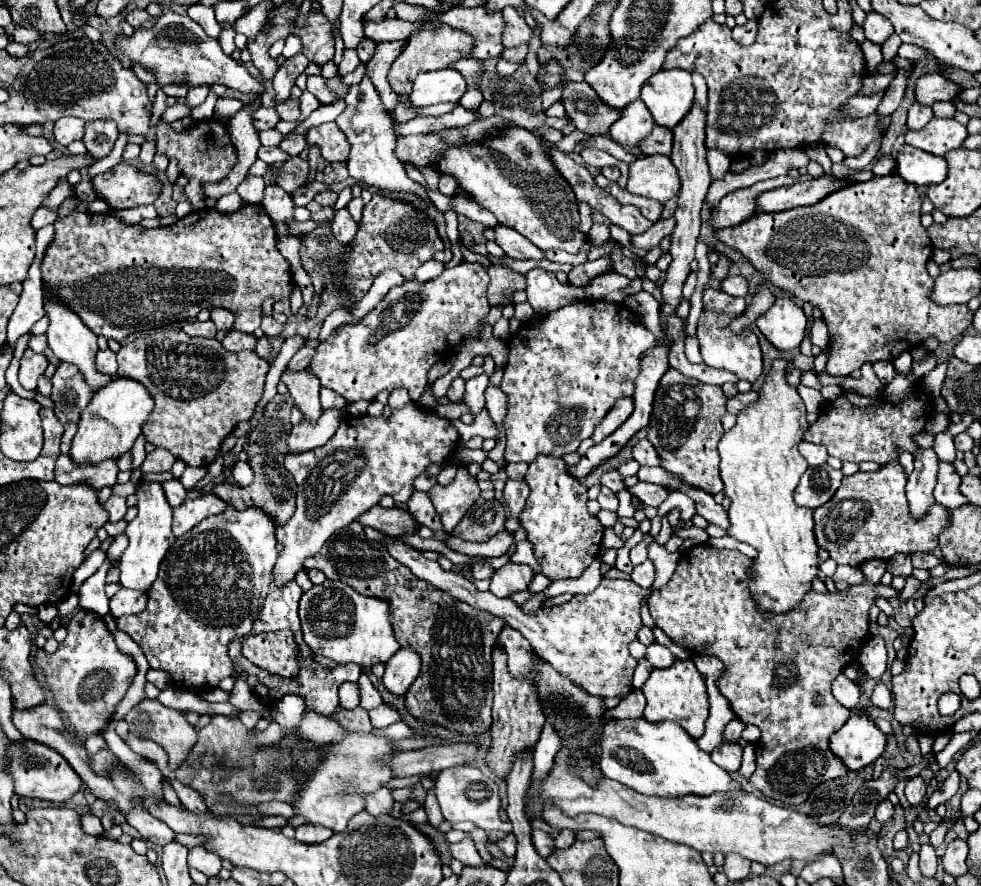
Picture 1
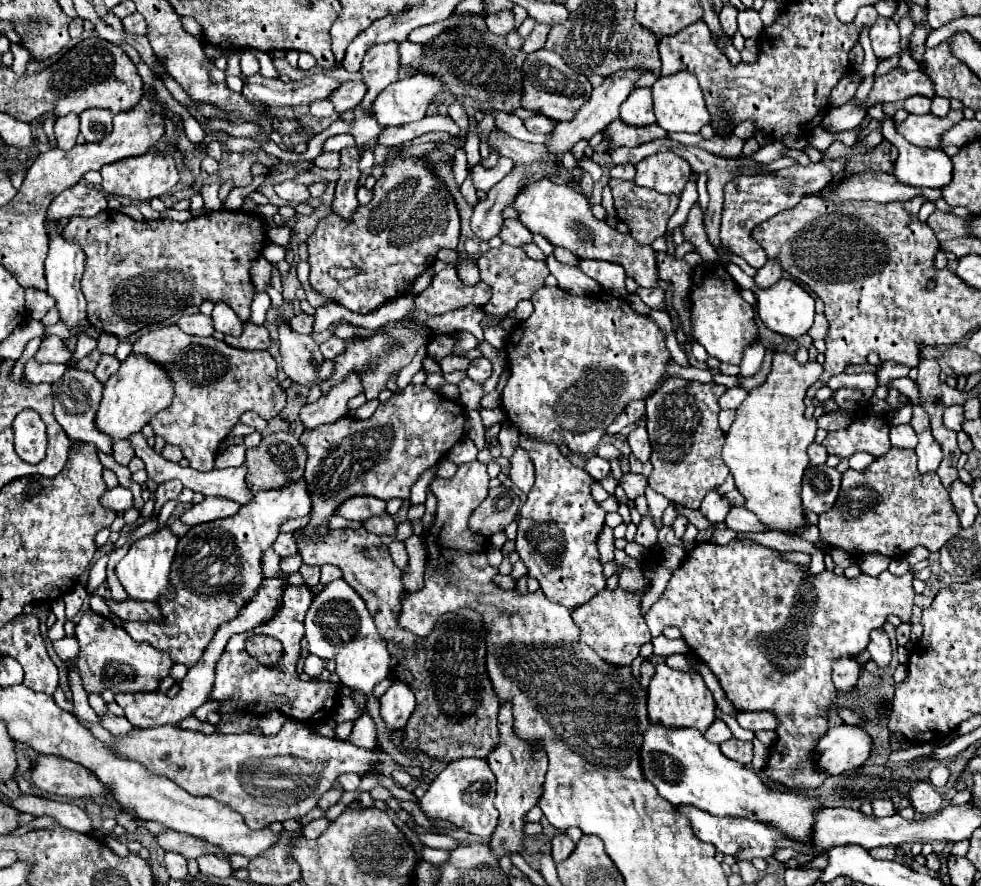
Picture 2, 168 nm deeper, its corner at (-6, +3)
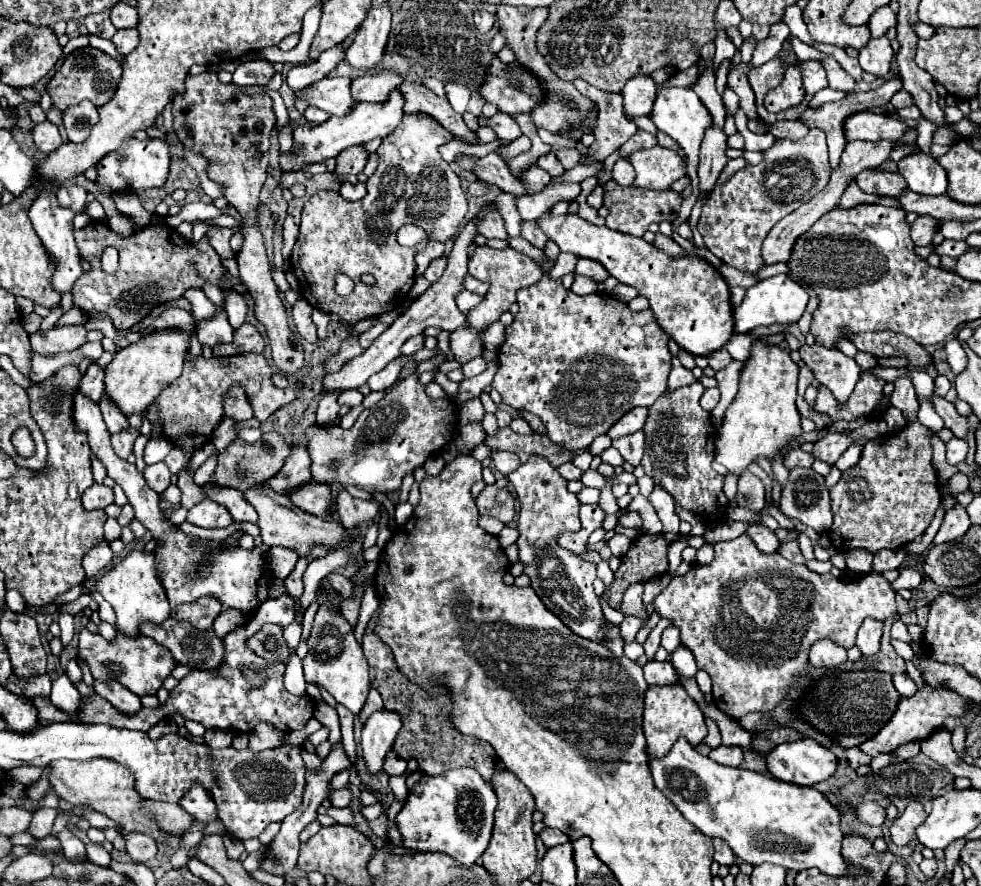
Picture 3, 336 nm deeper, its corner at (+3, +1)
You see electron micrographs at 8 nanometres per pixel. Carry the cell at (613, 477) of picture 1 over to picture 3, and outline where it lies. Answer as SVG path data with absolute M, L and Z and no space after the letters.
M567 462L567 464L559 466L557 470L559 470L559 474L561 474L565 480L581 480L581 476L583 476L583 470L577 468L573 462Z

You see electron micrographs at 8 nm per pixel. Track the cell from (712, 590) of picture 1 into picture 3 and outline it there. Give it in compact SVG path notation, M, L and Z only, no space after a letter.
M749 536L717 542L711 564L691 564L689 572L671 578L667 588L653 600L655 612L669 618L679 628L681 644L689 648L697 666L713 680L713 704L731 718L747 712L775 710L793 690L799 690L809 676L809 650L813 642L829 638L841 648L855 646L855 634L865 618L897 618L895 590L879 572L869 572L853 580L835 578L833 574L811 572L803 564L793 564L781 554L759 552Z

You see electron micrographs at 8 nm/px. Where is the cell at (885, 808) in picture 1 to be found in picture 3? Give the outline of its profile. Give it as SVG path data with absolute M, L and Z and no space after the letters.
M861 802L855 808L855 814L863 824L869 826L881 826L885 822L885 808L881 808L877 802Z

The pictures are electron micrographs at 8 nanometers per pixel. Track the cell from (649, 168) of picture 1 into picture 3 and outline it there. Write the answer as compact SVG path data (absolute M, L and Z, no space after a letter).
M653 146L651 150L639 150L629 156L631 166L635 168L637 188L649 190L671 190L671 184L685 176L685 162L673 150L663 146Z

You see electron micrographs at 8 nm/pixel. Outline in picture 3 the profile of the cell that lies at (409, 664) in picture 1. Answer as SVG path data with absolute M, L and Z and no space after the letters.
M391 710L373 712L361 734L361 754L369 768L369 772L379 772L383 768L383 760L391 750L391 744L401 730L401 716Z

